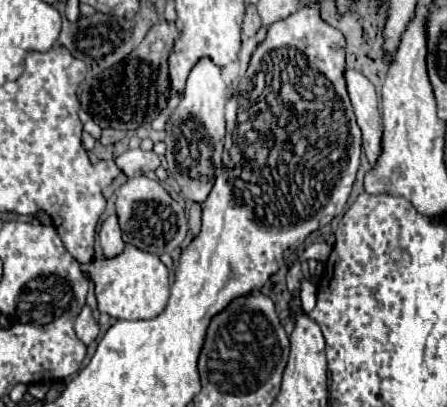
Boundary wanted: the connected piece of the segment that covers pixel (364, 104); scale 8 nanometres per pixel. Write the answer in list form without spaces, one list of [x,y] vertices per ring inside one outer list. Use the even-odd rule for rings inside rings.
[[[345,69],[343,75],[347,81],[347,91],[355,109],[357,123],[363,131],[363,149],[367,153],[369,163],[373,165],[381,153],[381,135],[383,135],[375,87],[363,73],[355,69]]]

